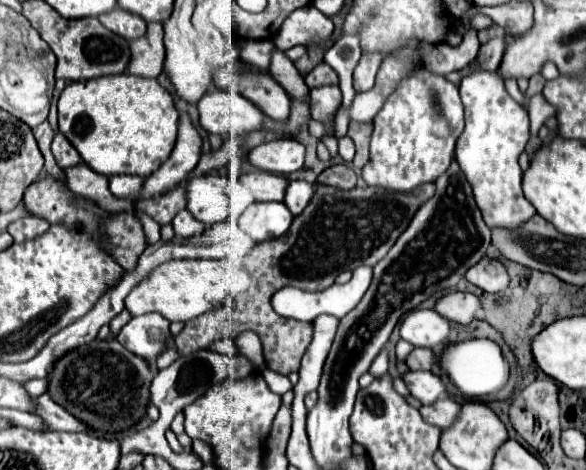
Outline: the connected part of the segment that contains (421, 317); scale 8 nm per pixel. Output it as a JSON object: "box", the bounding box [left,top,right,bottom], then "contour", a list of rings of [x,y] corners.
{"box":[400,309,450,347],"contour":[[[414,309],[400,325],[400,337],[414,347],[434,347],[448,343],[450,323],[434,309]]]}

